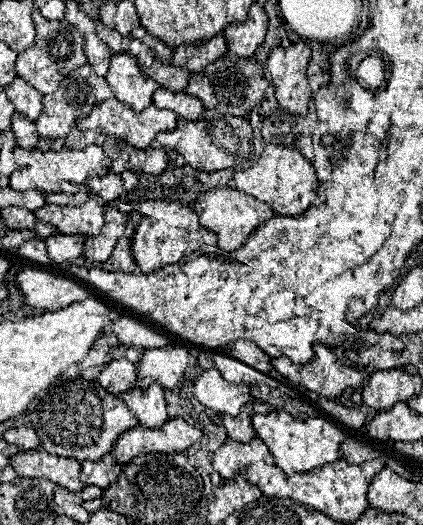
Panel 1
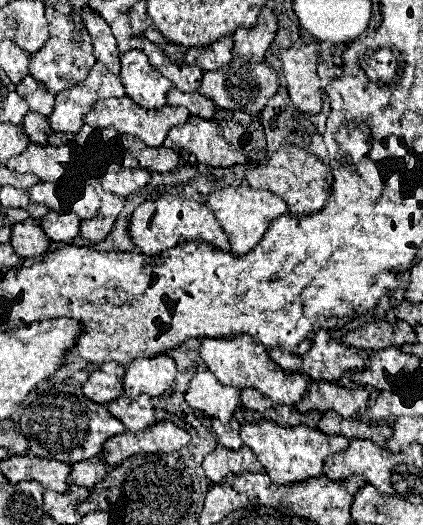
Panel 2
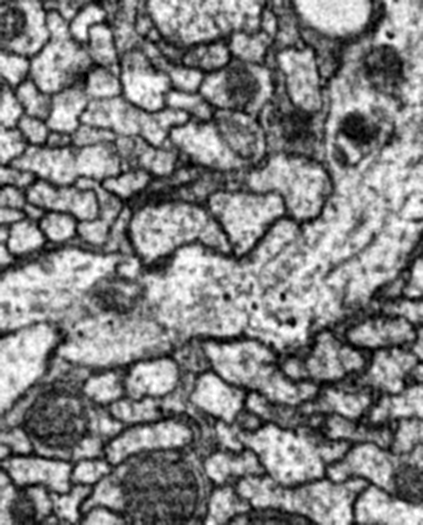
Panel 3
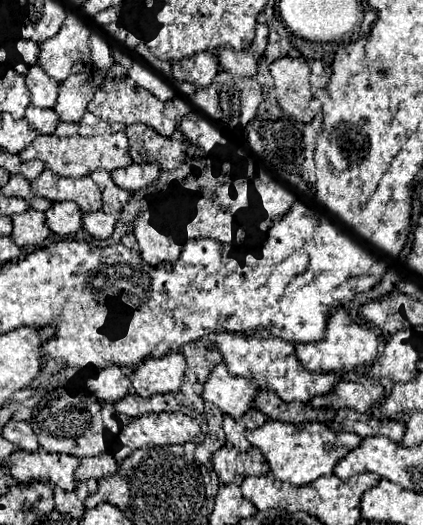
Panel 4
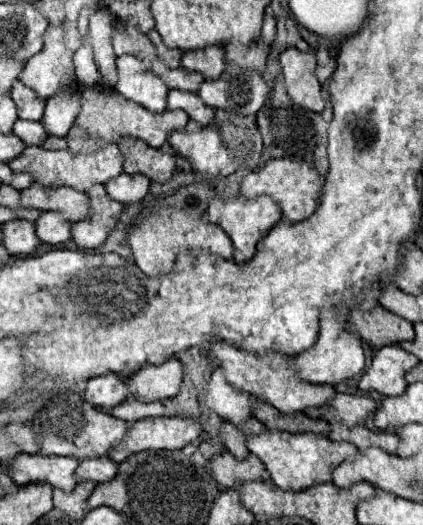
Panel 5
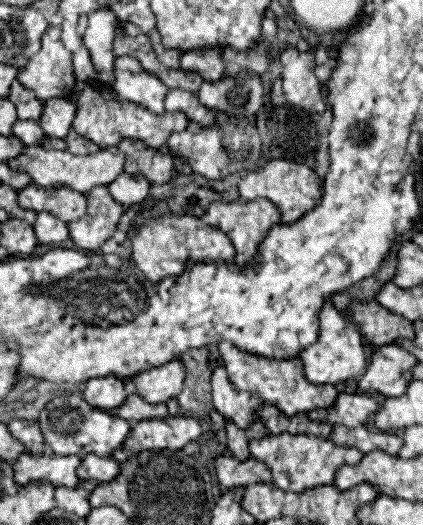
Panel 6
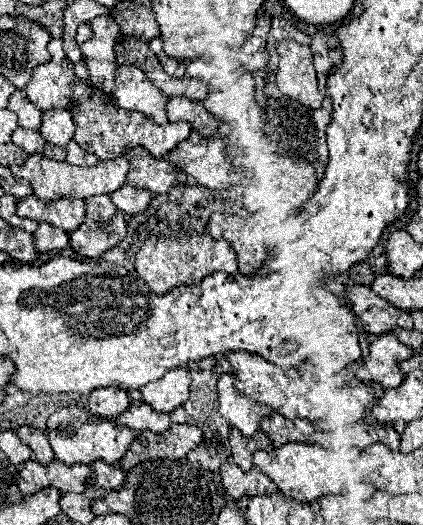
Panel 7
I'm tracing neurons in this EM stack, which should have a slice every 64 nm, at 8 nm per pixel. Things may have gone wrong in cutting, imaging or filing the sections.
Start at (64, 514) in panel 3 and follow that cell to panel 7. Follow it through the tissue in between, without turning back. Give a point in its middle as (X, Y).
(79, 506)

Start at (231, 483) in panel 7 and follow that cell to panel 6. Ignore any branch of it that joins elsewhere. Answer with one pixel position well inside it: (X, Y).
(230, 473)

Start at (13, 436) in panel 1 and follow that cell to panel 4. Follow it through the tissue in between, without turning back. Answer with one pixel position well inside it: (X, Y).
(20, 433)

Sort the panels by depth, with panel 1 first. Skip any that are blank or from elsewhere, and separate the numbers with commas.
1, 2, 3, 4, 5, 6, 7

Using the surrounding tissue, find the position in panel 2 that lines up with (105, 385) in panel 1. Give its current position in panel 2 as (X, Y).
(89, 393)

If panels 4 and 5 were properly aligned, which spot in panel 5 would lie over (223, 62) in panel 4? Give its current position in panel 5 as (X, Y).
(232, 52)

